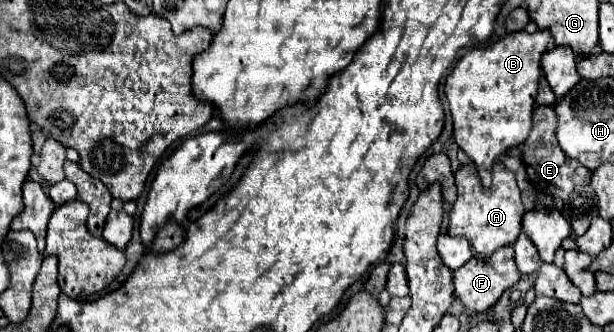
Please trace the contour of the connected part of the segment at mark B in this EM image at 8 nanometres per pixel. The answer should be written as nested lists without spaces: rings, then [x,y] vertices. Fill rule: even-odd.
[[[526,31],[508,33],[505,37],[486,48],[474,48],[454,67],[454,71],[446,77],[444,93],[450,103],[452,113],[452,125],[454,125],[454,141],[458,147],[470,157],[474,163],[480,183],[484,187],[490,187],[492,181],[492,163],[506,153],[510,147],[516,147],[526,141],[526,135],[530,135],[530,117],[538,93],[538,79],[540,79],[540,59],[546,51],[546,33],[538,31],[534,35]]]

